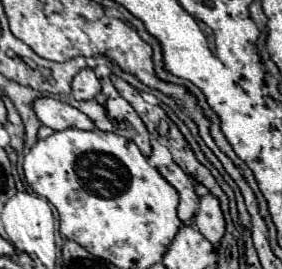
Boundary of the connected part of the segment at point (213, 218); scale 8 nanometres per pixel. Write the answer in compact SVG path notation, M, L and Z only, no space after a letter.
M193 180L197 196L199 196L199 210L195 214L195 224L199 232L213 244L217 246L225 234L225 218L219 206L219 200L197 180Z

